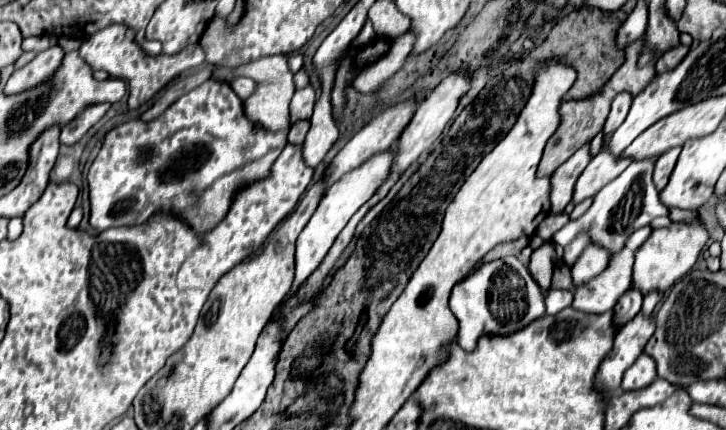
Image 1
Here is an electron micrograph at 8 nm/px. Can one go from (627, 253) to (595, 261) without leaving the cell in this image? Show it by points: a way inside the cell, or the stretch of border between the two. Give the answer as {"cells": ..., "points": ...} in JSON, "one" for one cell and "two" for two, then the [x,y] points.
{"cells":"two","points":[[576,286],[584,285],[587,281],[593,279],[593,277],[598,277],[602,273],[602,270],[605,270],[605,267],[609,264],[611,256]]}

